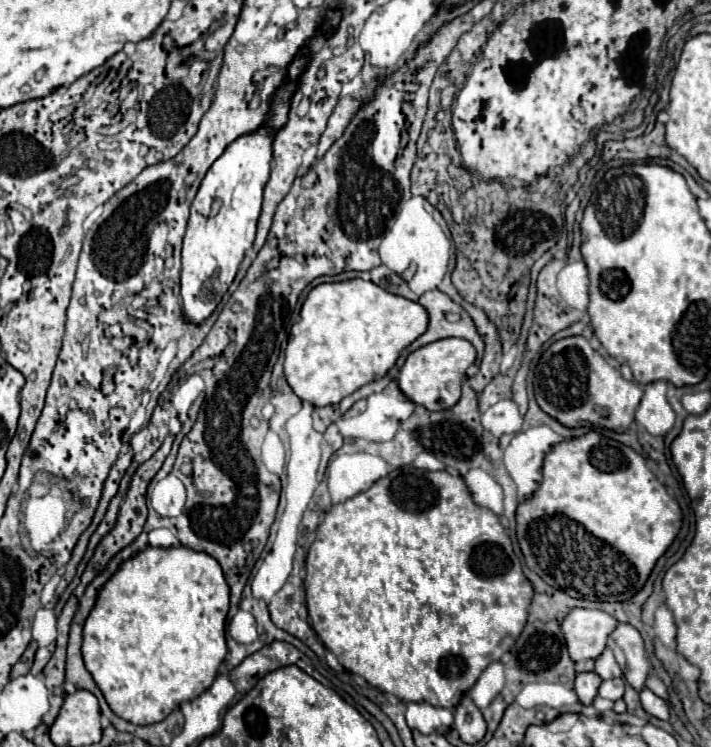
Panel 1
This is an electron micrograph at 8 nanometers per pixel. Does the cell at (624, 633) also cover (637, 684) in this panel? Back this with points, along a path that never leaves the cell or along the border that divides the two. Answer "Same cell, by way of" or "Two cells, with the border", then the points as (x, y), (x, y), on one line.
Same cell, by way of (631, 659)

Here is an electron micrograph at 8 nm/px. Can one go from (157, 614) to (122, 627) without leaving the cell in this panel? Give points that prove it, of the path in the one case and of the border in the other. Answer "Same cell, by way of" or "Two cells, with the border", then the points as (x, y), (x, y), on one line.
Same cell, by way of (142, 621), (135, 627)

